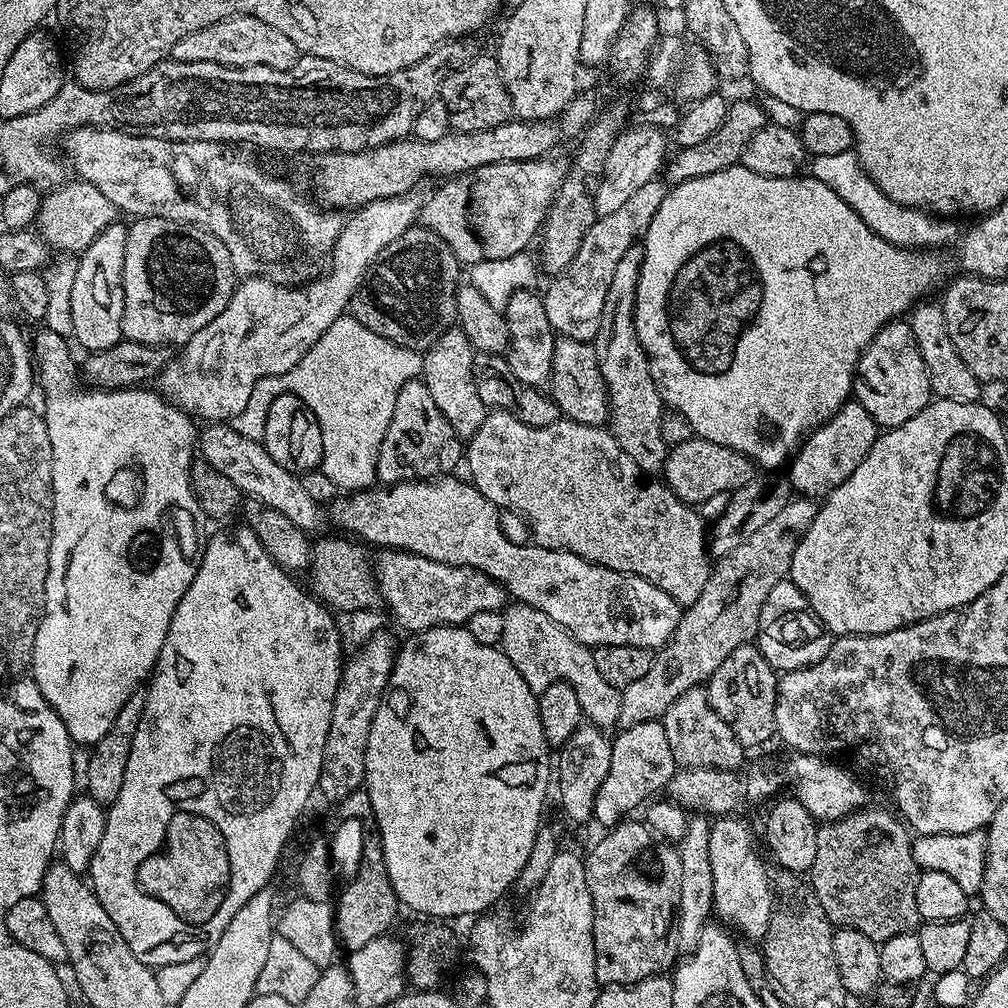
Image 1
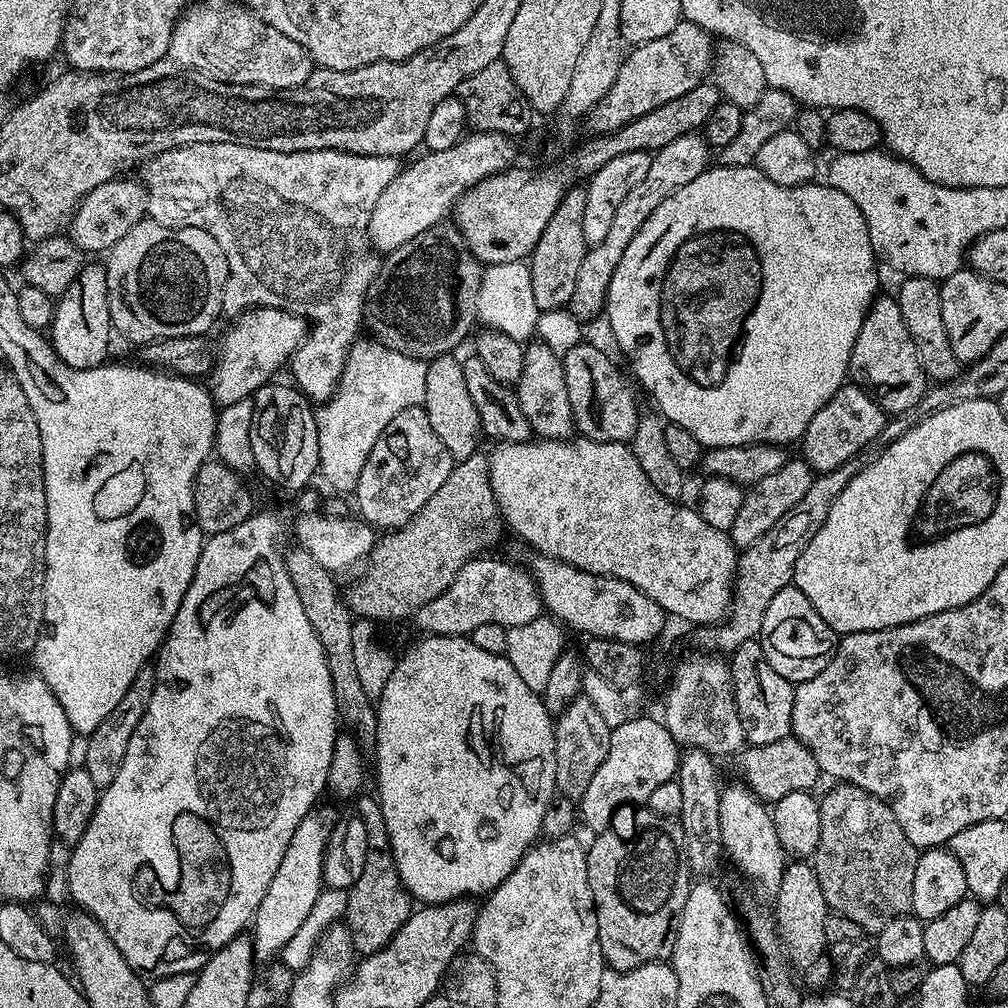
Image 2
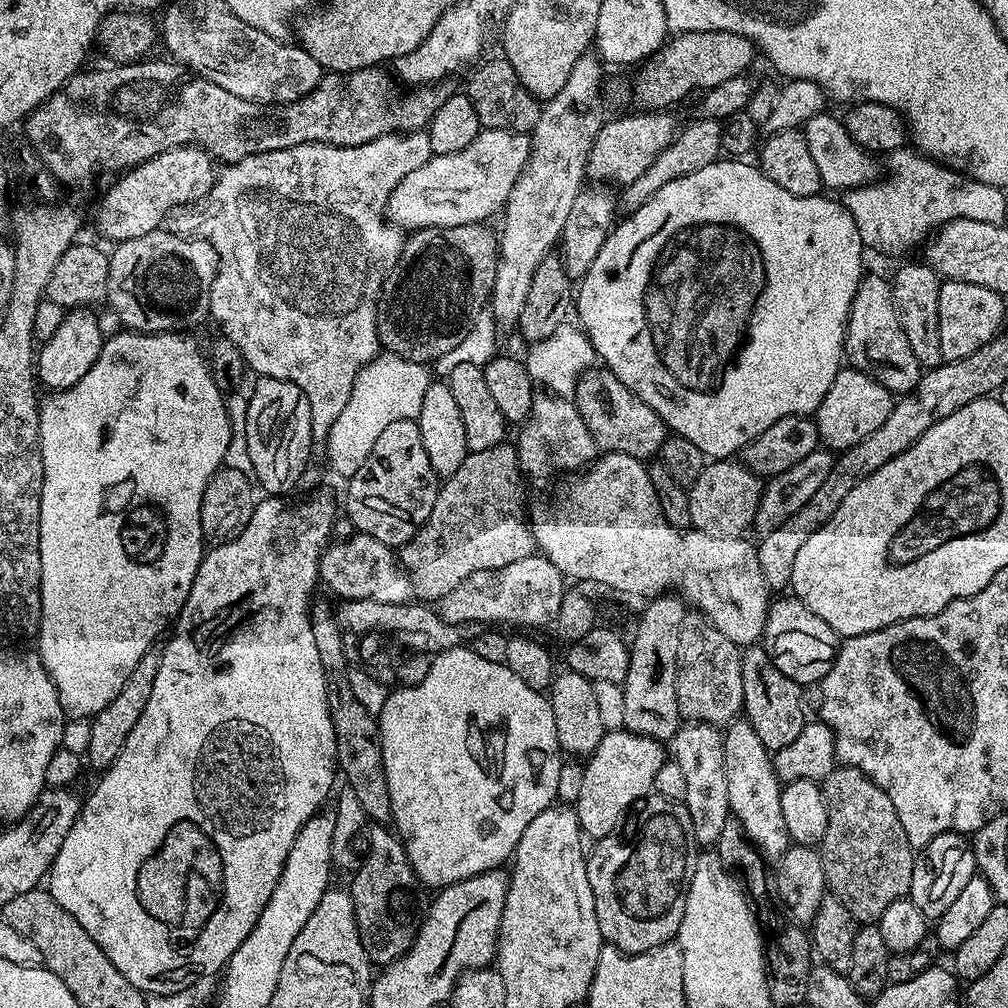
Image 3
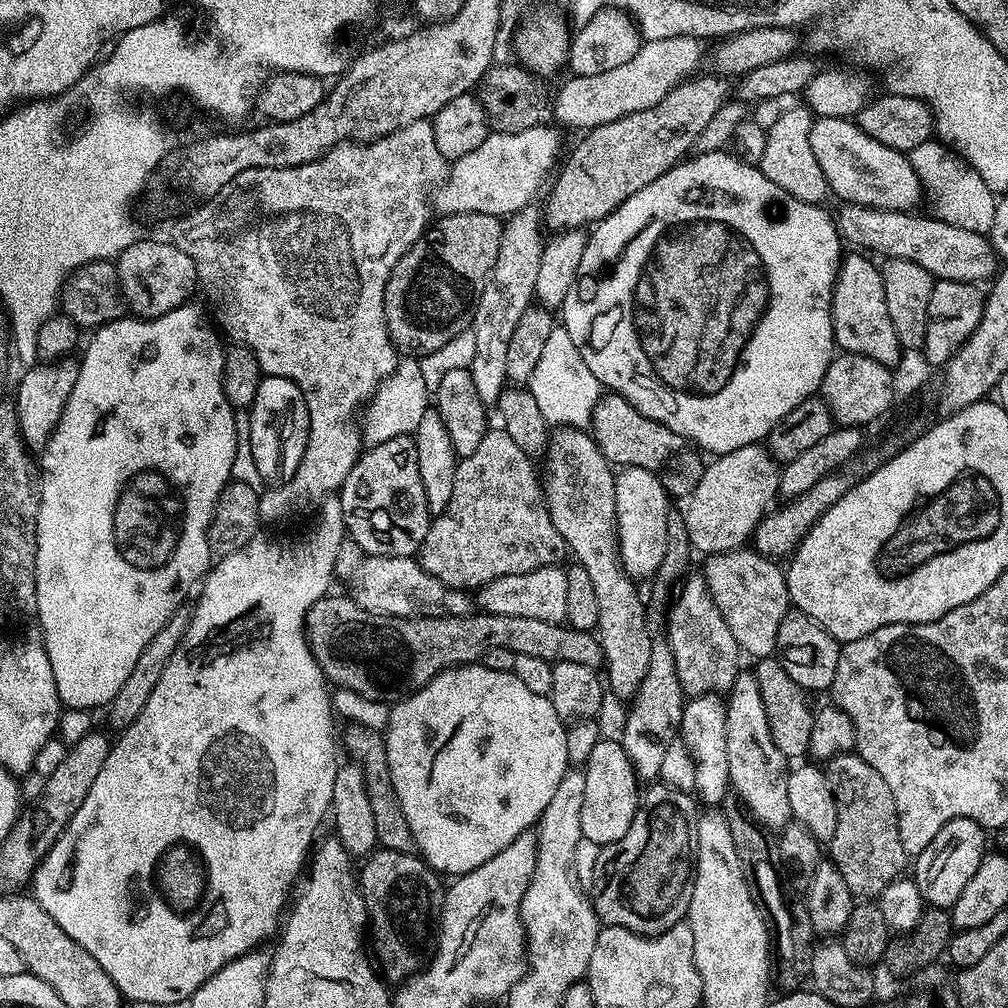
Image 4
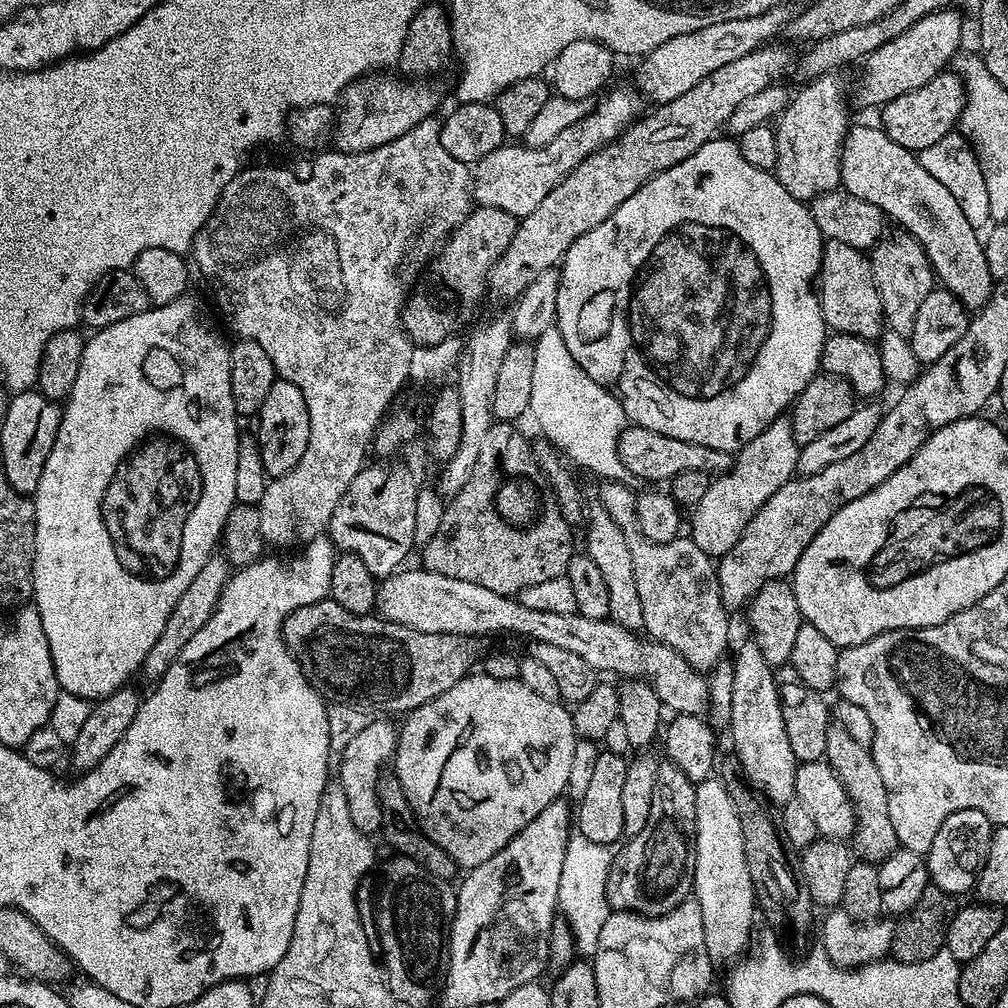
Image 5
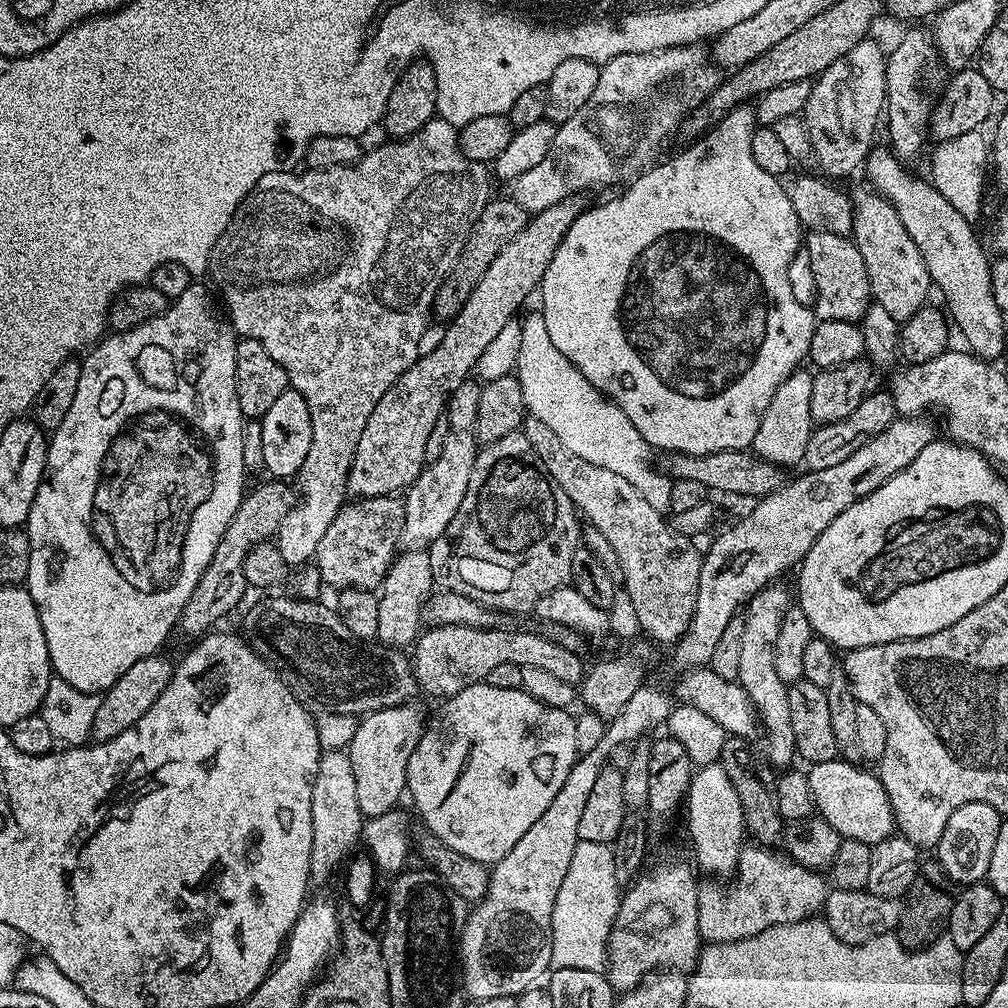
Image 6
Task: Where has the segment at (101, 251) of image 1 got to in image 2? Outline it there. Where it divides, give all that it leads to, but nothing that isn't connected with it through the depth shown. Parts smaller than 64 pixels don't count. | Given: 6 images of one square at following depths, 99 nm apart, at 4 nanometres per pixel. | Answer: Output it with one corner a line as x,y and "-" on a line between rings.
85,263
76,281
55,301
55,305
56,317
52,319
50,343
62,362
71,368
97,368
105,363
109,359
108,343
114,340
105,265

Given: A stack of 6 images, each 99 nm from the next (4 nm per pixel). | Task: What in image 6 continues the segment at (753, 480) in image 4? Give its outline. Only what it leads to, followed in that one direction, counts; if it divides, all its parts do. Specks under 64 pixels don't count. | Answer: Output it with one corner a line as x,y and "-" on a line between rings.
799,368
792,372
775,390
751,447
753,453
760,459
768,460
783,468
799,465
803,461
806,446
809,445
809,438
814,431
814,421
810,414
813,373
805,370

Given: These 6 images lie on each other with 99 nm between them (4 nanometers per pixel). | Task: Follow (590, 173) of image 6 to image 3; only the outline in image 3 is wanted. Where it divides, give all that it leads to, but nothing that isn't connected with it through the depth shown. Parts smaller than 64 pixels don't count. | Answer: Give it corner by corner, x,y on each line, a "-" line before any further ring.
485,128
465,149
441,156
433,155
422,166
418,166
418,170
410,170
410,174
406,174
406,178
402,178
398,186
394,186
388,199
386,215
401,230
449,228
491,221
491,216
495,212
497,215
508,203
510,190
514,190
514,182
518,182
531,149
531,139
523,132

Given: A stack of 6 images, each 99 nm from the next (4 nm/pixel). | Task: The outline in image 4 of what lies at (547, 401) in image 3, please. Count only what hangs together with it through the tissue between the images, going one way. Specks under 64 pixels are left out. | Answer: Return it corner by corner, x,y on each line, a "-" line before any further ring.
557,427
548,437
548,448
542,463
542,483
544,496
548,500
550,522
554,522
554,530
562,534
565,549
576,555
573,556
575,563
581,564
586,574
590,574
594,595
598,597
595,631
604,651
604,664
608,668
607,687
621,700
631,701
642,678
646,678
648,673
654,638
648,634
648,616
644,613
644,600
636,589
639,588
637,581
624,573
624,565
620,563
620,541
616,538
616,472
591,435
579,428

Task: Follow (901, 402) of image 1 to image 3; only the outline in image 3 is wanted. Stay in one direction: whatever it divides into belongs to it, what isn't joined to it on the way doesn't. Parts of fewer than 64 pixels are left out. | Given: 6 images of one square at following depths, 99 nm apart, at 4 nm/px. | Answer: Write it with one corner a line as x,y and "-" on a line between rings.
866,274
861,278
848,315
848,329
844,335
844,360
859,372
874,378
887,392
915,392
922,369
918,358
914,358
914,350
910,350
910,342
906,342
906,330
902,330
902,322
894,306
892,282
887,275

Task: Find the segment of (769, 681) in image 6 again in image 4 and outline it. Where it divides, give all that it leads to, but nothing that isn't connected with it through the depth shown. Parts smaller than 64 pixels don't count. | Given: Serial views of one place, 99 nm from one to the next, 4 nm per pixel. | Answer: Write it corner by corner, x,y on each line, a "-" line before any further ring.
741,670
736,675
726,693
726,703
726,754
730,758
728,783
731,791
740,797
757,824
768,830
782,829
793,823
790,797
786,791
790,760
778,746
774,746
755,671

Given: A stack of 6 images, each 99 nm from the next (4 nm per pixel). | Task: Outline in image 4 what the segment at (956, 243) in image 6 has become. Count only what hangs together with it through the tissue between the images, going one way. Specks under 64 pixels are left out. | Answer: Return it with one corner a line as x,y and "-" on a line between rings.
817,117
810,130
810,150
826,176
829,193
844,204
907,212
917,207
920,196
922,200
920,179
907,155
870,138
851,119

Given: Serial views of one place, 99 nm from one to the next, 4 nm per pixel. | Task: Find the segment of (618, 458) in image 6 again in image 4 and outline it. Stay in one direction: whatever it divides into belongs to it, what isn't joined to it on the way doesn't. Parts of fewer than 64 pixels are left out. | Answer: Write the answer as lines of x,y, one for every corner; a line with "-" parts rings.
553,326
550,330
550,338
542,350
542,359
538,366
534,366
534,374
526,387
534,394
534,402
538,402
542,418
546,418
548,425
561,428
587,429
592,422
594,406
602,395
602,385
598,378
594,378
594,374
590,374
590,366
582,362
578,346
574,346
563,326

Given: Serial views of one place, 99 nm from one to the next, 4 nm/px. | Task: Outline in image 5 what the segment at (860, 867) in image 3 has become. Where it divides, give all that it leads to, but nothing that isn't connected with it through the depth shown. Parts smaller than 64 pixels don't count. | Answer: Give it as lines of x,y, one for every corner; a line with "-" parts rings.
829,723
826,730
826,750
824,760
834,770
838,782
852,799
852,809
856,815
856,830
850,837
850,848
861,861
879,862
895,852
898,845
894,826
890,822
890,806
886,802
886,785
882,782
882,773
878,771
872,757
872,749
854,742
850,733
842,730
838,723

